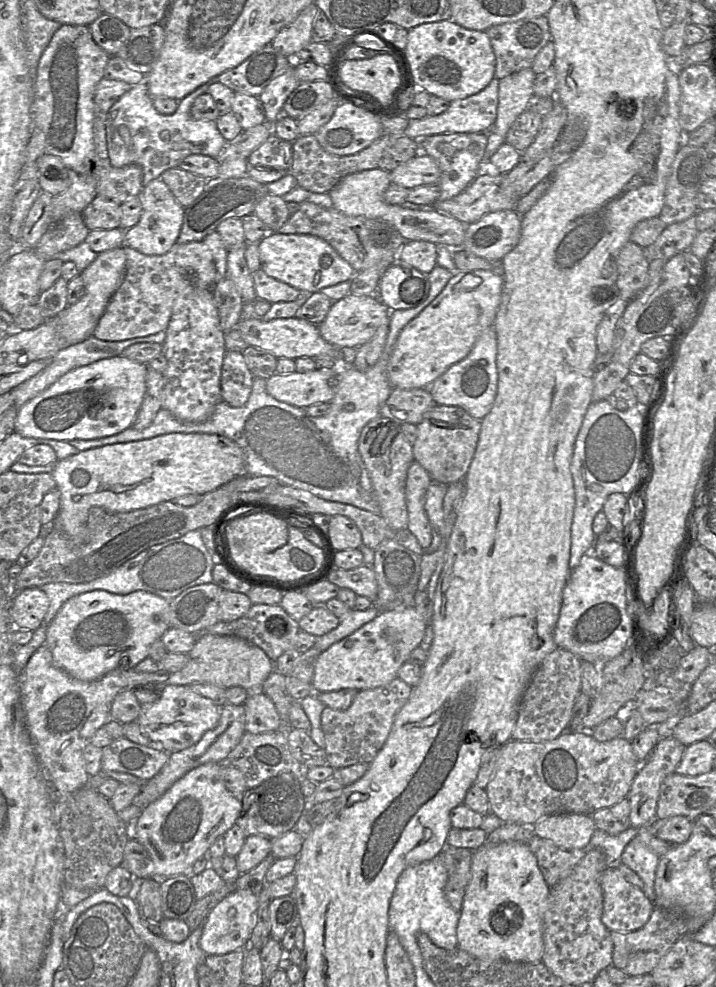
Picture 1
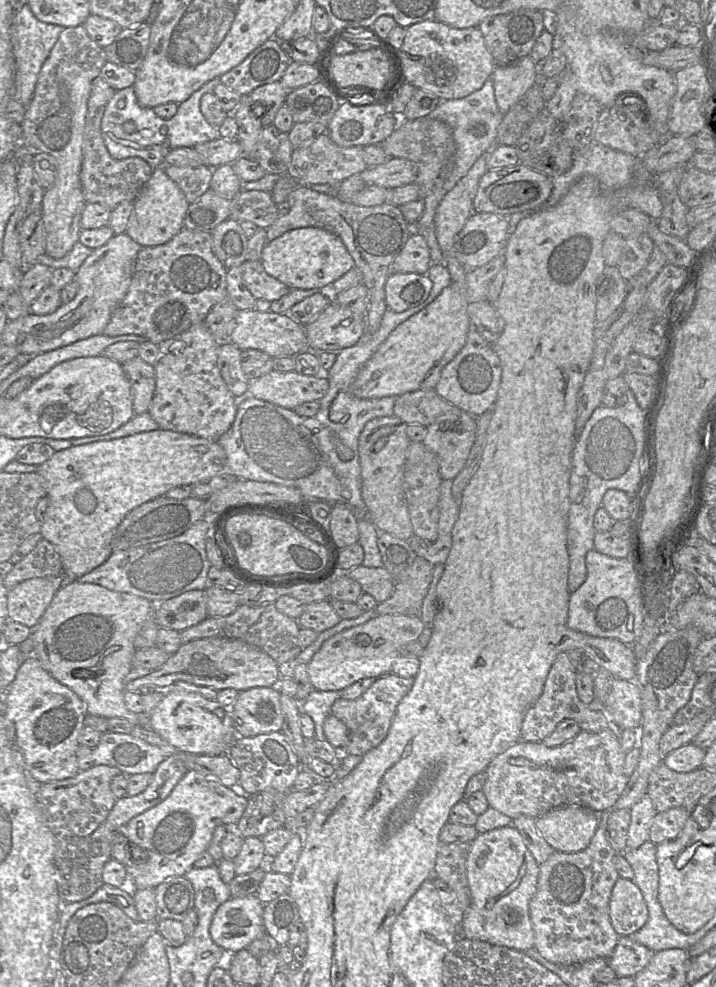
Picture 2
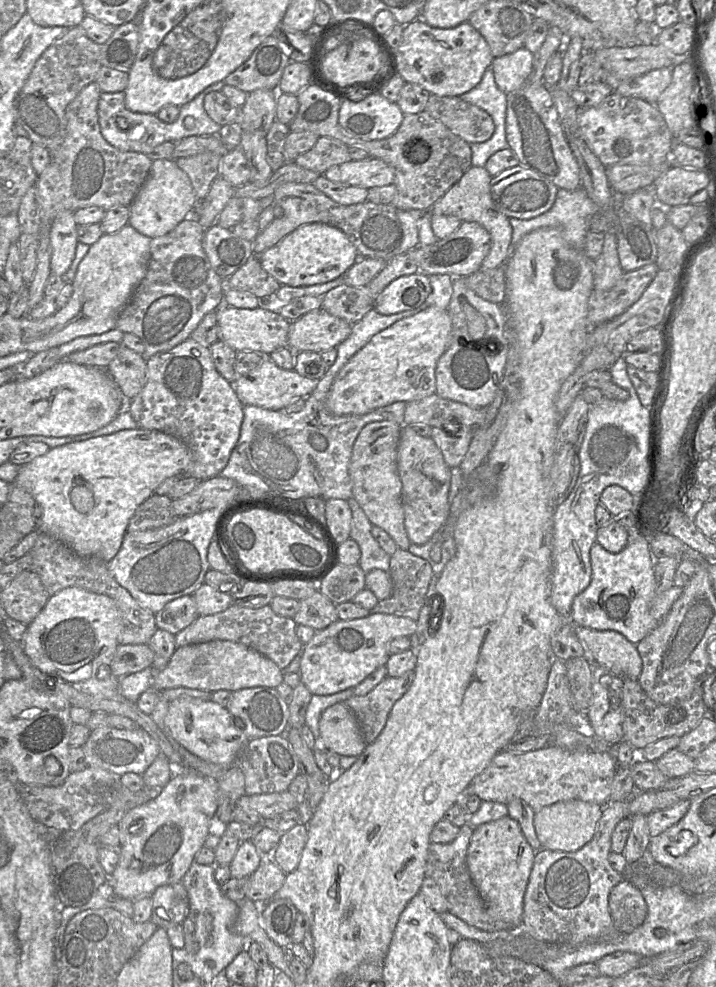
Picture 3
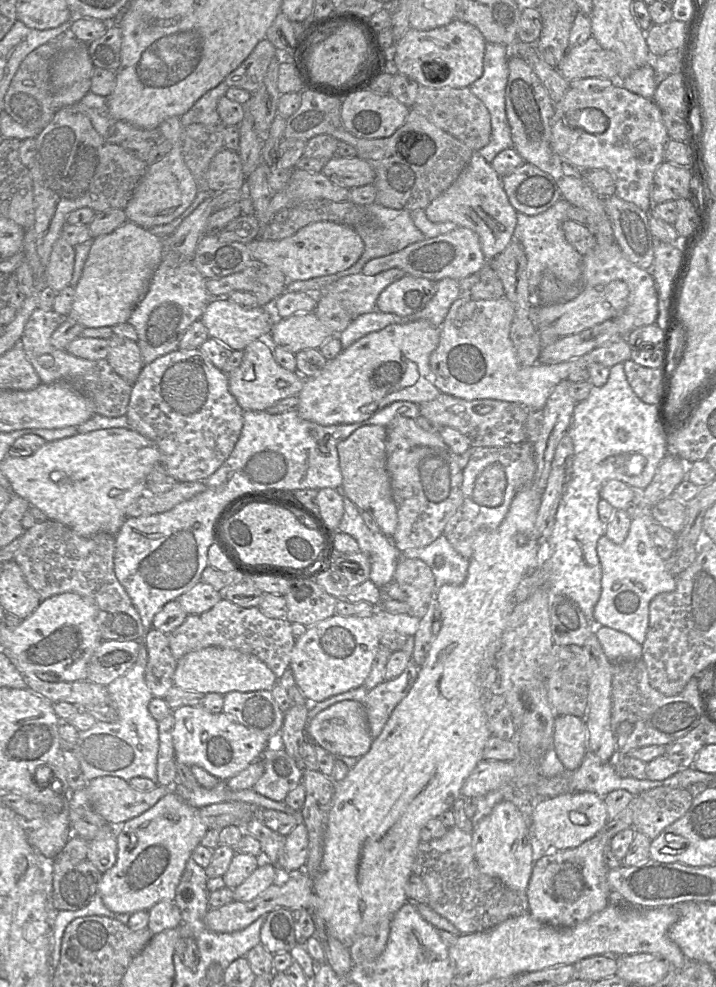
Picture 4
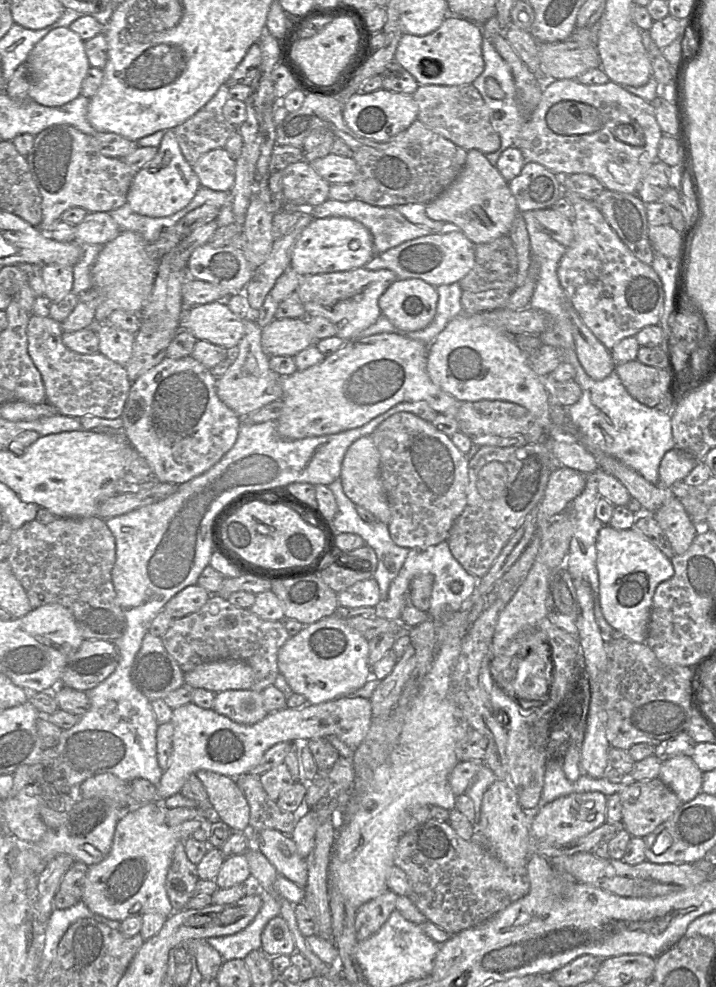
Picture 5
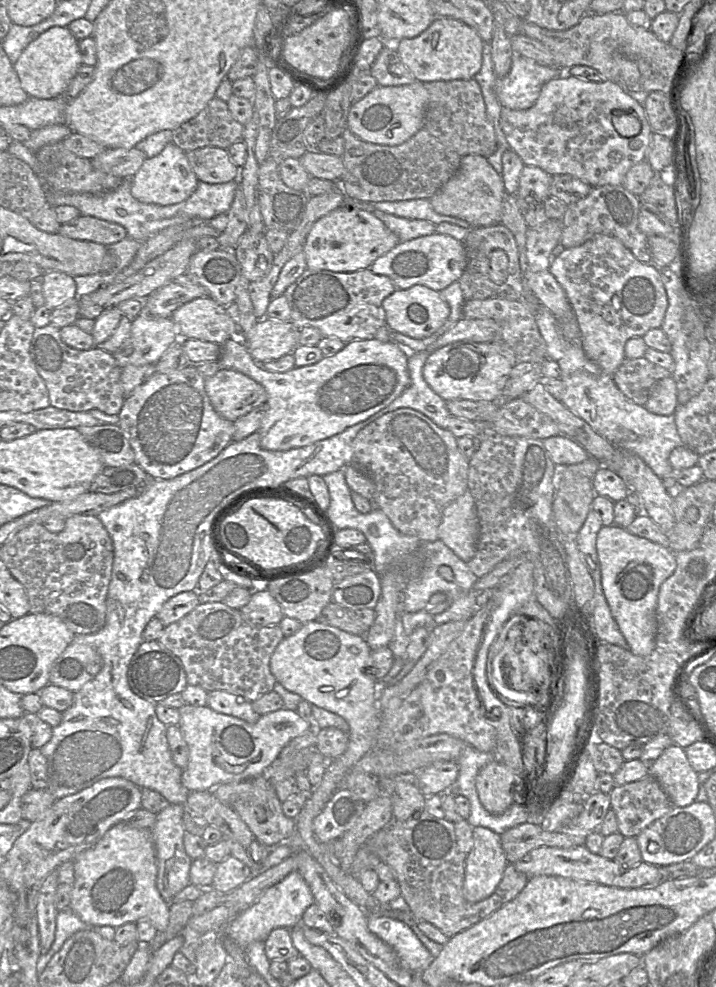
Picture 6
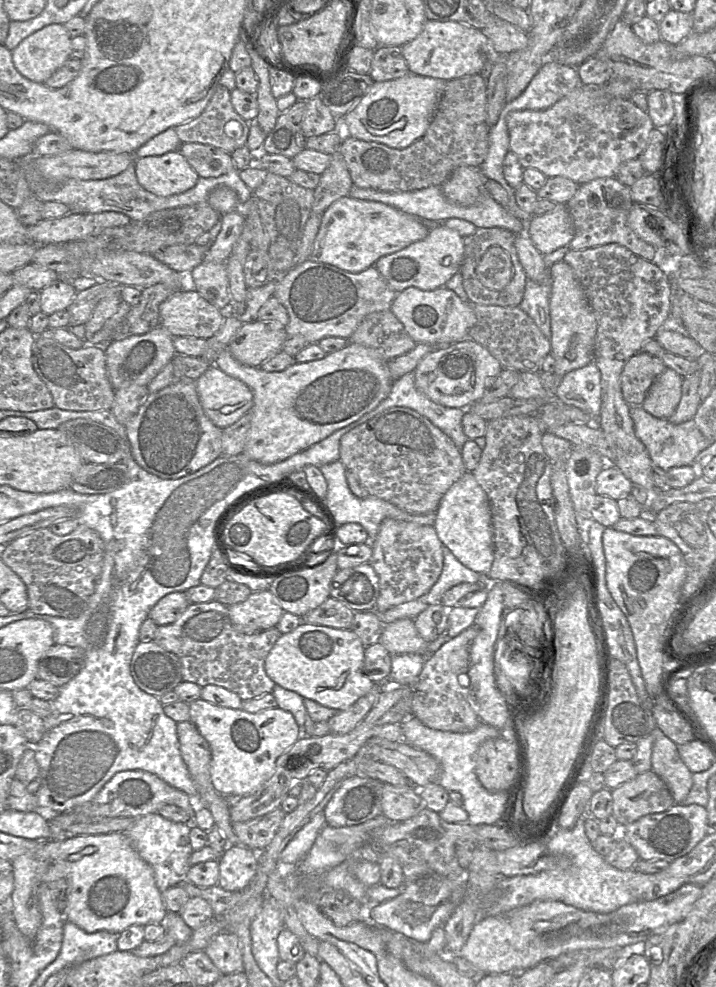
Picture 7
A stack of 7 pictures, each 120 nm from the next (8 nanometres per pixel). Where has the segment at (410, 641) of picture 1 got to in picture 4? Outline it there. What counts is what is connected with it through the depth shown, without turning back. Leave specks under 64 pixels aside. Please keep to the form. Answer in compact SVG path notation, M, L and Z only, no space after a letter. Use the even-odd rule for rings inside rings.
M381 608L370 616L340 616L335 614L309 626L307 631L296 639L291 651L289 667L293 671L296 685L309 702L321 702L334 695L364 685L371 672L380 644L381 635L386 631L397 631L414 636L419 628L420 619L408 614L393 614Z

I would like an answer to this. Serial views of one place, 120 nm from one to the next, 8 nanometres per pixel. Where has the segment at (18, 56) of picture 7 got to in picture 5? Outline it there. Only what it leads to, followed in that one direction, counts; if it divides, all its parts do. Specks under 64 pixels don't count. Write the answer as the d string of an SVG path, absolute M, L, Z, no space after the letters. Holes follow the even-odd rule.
M69 27L50 31L31 50L26 64L30 73L29 97L48 107L60 107L81 95L82 82L91 67L81 37Z

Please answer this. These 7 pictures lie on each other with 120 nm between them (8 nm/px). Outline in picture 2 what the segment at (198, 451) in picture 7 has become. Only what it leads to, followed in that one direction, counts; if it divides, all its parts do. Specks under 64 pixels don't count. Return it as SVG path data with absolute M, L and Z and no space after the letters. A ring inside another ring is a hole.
M200 322L158 346L156 387L148 413L162 430L218 441L233 424L238 403L218 368L220 341Z

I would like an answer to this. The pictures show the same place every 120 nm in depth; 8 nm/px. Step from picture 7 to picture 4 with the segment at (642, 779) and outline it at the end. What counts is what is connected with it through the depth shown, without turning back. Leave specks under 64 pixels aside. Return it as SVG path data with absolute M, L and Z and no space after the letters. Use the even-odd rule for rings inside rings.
M659 786L644 791L626 807L633 811L632 828L653 840L689 810L693 798L691 789Z

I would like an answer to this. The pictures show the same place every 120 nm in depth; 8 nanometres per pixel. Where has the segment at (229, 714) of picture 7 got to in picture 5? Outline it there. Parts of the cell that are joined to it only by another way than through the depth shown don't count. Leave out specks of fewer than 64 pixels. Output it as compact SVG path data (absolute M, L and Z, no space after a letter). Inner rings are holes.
M340 697L320 704L306 704L301 708L290 708L270 712L261 721L245 725L239 724L230 718L221 715L213 709L204 709L193 702L173 709L171 723L173 725L172 754L168 769L163 772L157 787L157 799L166 798L180 793L181 789L191 774L199 770L207 770L221 775L236 778L246 773L259 764L265 752L281 742L302 742L315 738L326 738L334 735L351 749L356 749L366 737L373 720L372 706L370 699L363 697Z

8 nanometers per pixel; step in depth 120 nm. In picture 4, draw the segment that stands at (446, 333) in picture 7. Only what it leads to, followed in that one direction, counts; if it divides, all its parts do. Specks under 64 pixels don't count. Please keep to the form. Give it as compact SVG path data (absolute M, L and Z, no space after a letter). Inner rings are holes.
M406 274L380 293L376 309L398 316L412 315L421 311L434 294L435 282Z

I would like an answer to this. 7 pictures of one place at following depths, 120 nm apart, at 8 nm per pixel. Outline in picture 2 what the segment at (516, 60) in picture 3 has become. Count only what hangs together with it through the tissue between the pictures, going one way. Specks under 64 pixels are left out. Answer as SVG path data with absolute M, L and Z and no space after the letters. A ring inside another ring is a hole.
M527 55L506 66L495 66L491 77L497 106L505 114L536 82L538 65Z

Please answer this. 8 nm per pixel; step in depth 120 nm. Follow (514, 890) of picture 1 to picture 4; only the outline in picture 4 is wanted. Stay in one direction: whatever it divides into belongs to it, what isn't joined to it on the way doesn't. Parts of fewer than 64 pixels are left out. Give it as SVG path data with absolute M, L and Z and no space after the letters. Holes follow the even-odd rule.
M503 799L473 826L475 860L484 874L499 879L511 889L525 892L533 868L532 838L531 827L522 813L512 802Z

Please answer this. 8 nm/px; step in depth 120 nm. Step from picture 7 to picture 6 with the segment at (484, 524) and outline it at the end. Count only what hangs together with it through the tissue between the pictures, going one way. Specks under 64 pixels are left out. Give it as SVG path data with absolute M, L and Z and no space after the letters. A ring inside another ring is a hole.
M469 490L444 509L438 537L463 562L467 563L474 557L479 521L475 501Z

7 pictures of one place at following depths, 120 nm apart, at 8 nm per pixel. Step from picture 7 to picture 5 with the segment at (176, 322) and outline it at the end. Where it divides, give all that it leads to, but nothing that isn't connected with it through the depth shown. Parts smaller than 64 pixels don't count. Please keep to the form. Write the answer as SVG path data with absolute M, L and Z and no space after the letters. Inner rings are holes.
M226 300L183 308L182 326L197 340L234 348L245 333L245 319L233 313Z

